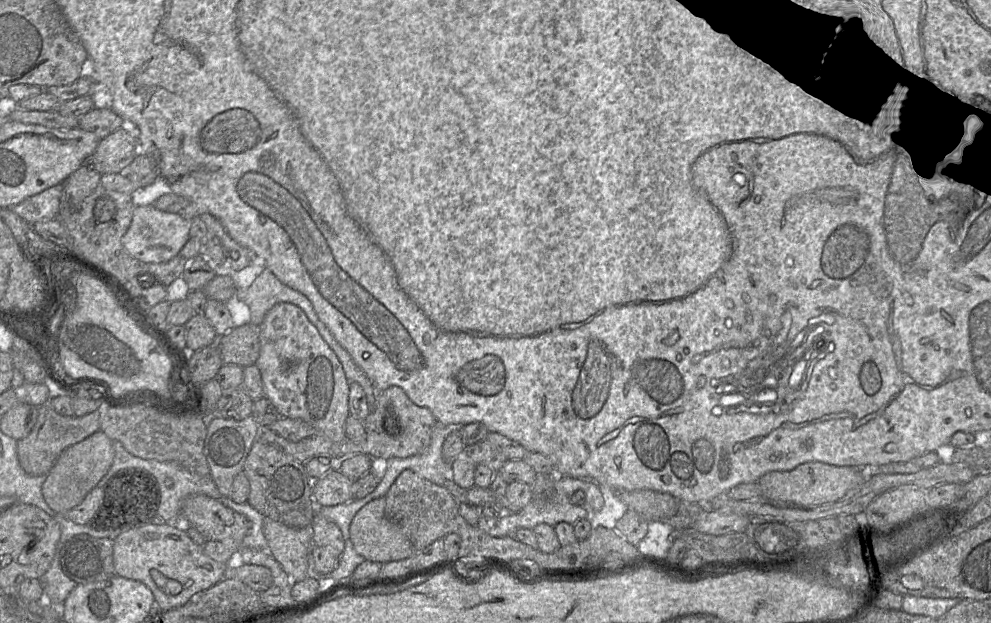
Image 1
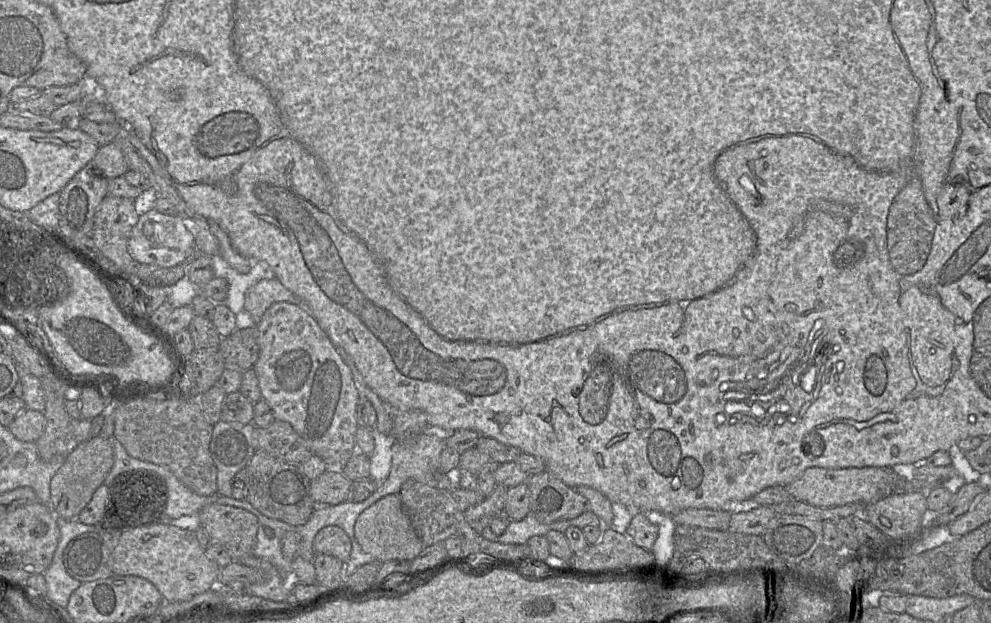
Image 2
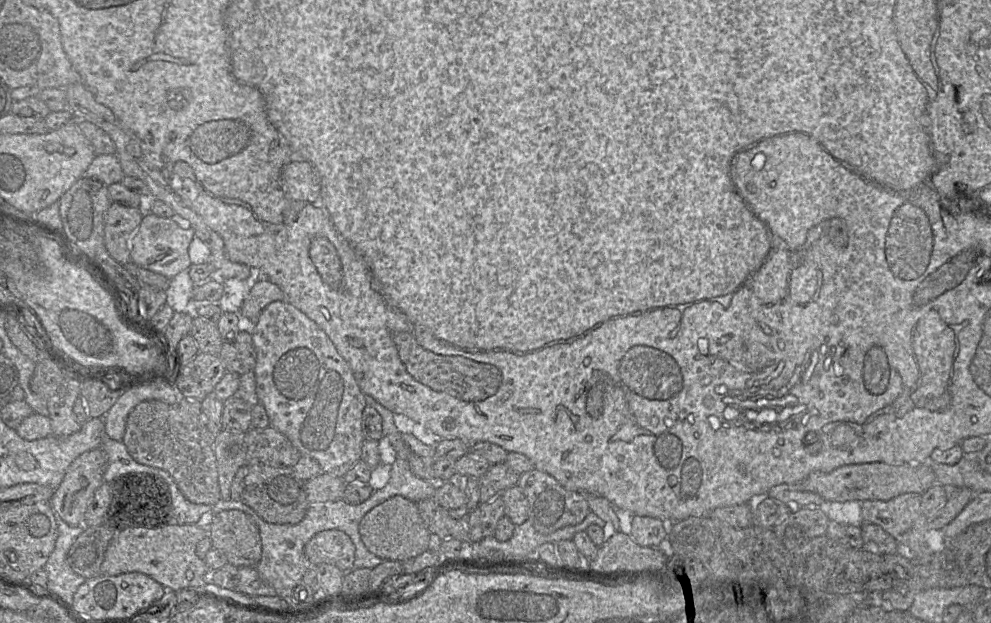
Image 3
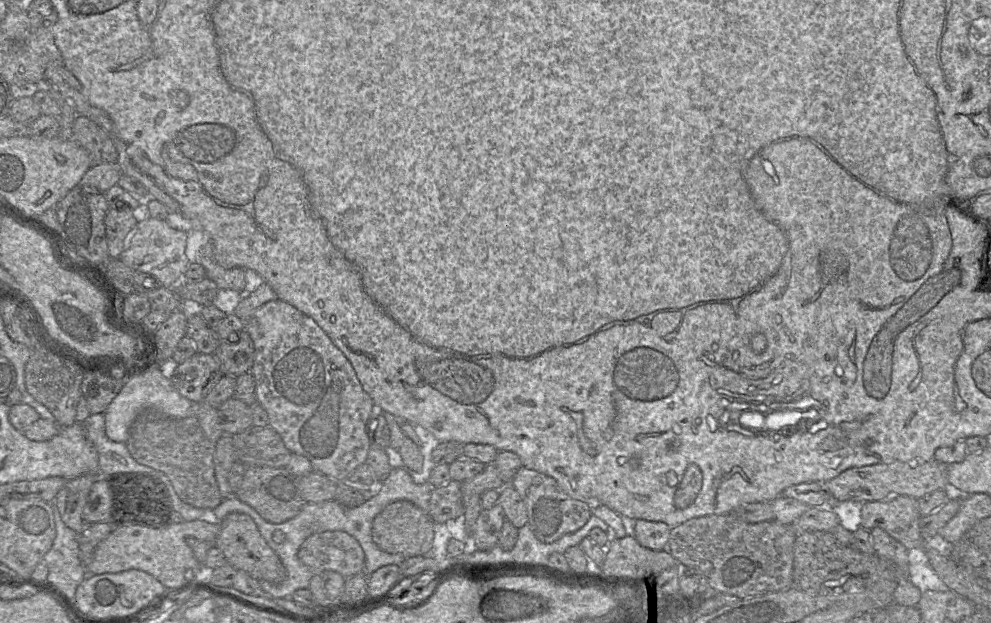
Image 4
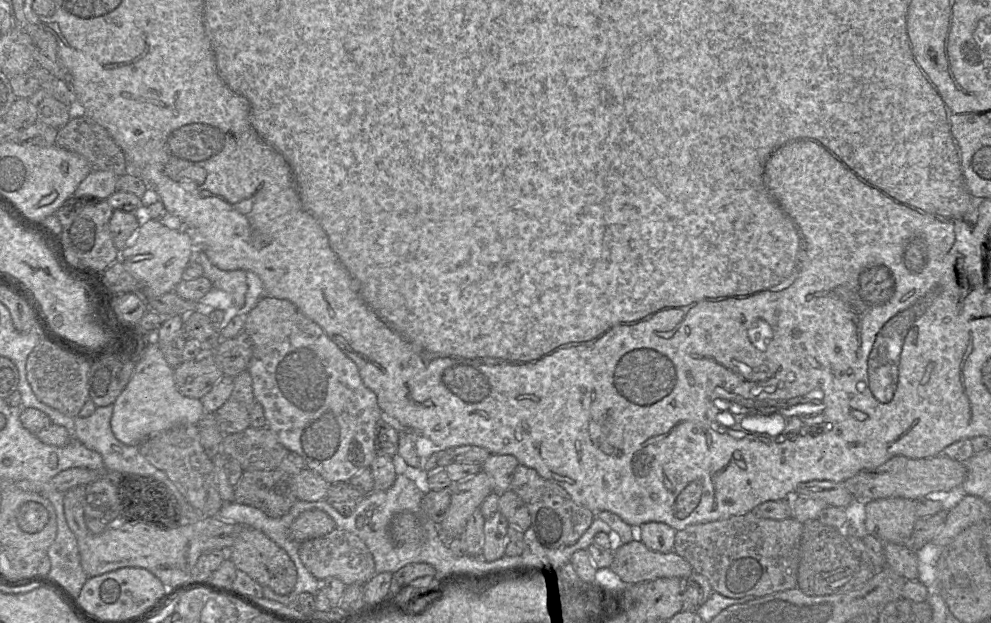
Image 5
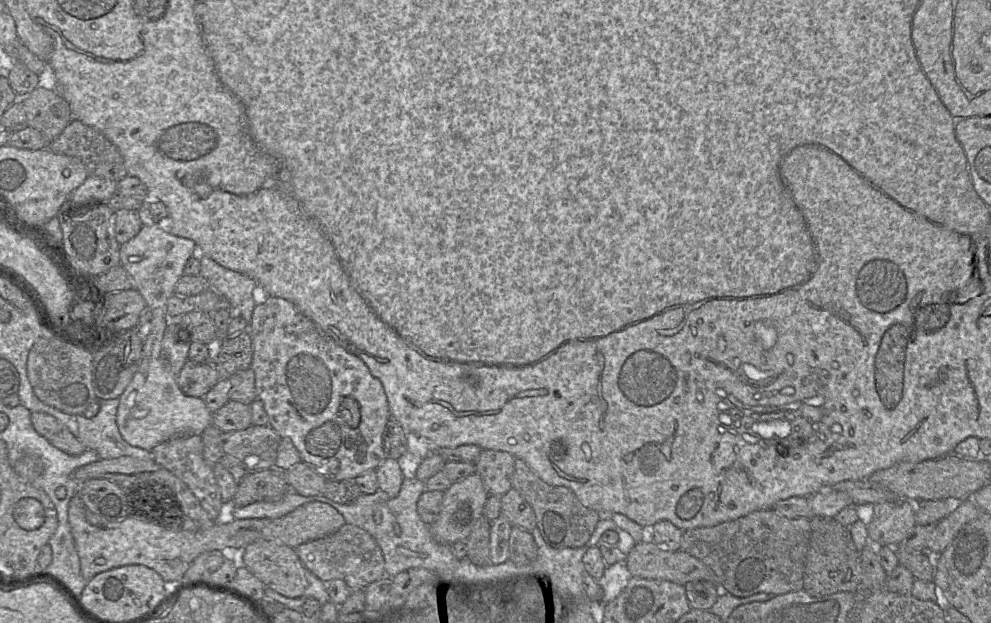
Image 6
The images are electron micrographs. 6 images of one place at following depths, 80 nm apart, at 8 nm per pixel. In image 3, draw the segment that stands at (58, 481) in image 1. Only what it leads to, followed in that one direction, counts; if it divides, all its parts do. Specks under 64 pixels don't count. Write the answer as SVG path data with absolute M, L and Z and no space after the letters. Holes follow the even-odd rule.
M98 447L79 455L68 467L50 504L54 513L70 526L83 524L84 514L95 491L103 483L107 456Z

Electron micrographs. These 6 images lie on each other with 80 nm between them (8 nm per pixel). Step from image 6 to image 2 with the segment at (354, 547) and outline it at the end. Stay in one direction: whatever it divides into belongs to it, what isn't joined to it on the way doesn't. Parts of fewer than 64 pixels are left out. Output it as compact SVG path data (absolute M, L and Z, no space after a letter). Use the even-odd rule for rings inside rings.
M330 525L322 528L313 543L315 554L327 554L346 563L351 554L352 544L348 535L338 526Z

